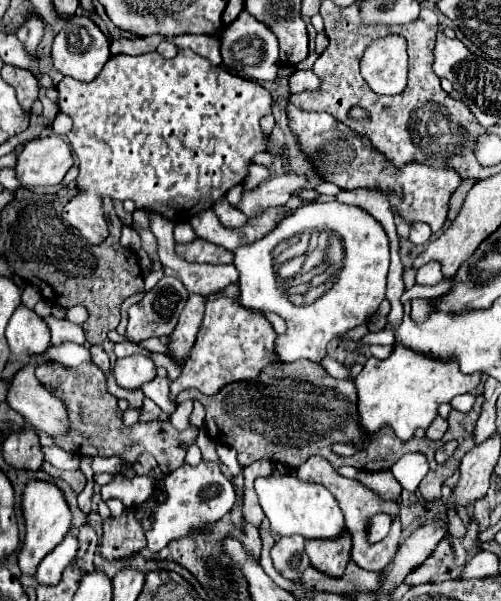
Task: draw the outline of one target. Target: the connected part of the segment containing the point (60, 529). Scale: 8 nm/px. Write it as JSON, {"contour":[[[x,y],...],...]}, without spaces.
{"contour":[[[31,480],[25,486],[21,508],[25,516],[25,540],[23,540],[23,548],[19,554],[19,568],[23,574],[35,576],[39,562],[67,536],[71,522],[73,522],[73,514],[61,488],[53,482],[43,482],[43,480]]]}

